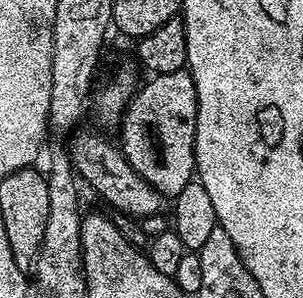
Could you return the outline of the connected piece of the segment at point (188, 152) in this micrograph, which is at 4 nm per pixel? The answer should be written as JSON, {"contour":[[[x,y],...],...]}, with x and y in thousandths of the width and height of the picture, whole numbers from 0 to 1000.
{"contour":[[[617,228],[518,245],[488,268],[502,272],[439,309],[409,369],[389,487],[429,560],[442,560],[495,628],[568,668],[601,641],[601,628],[614,628],[614,614],[640,604],[653,319]]]}

